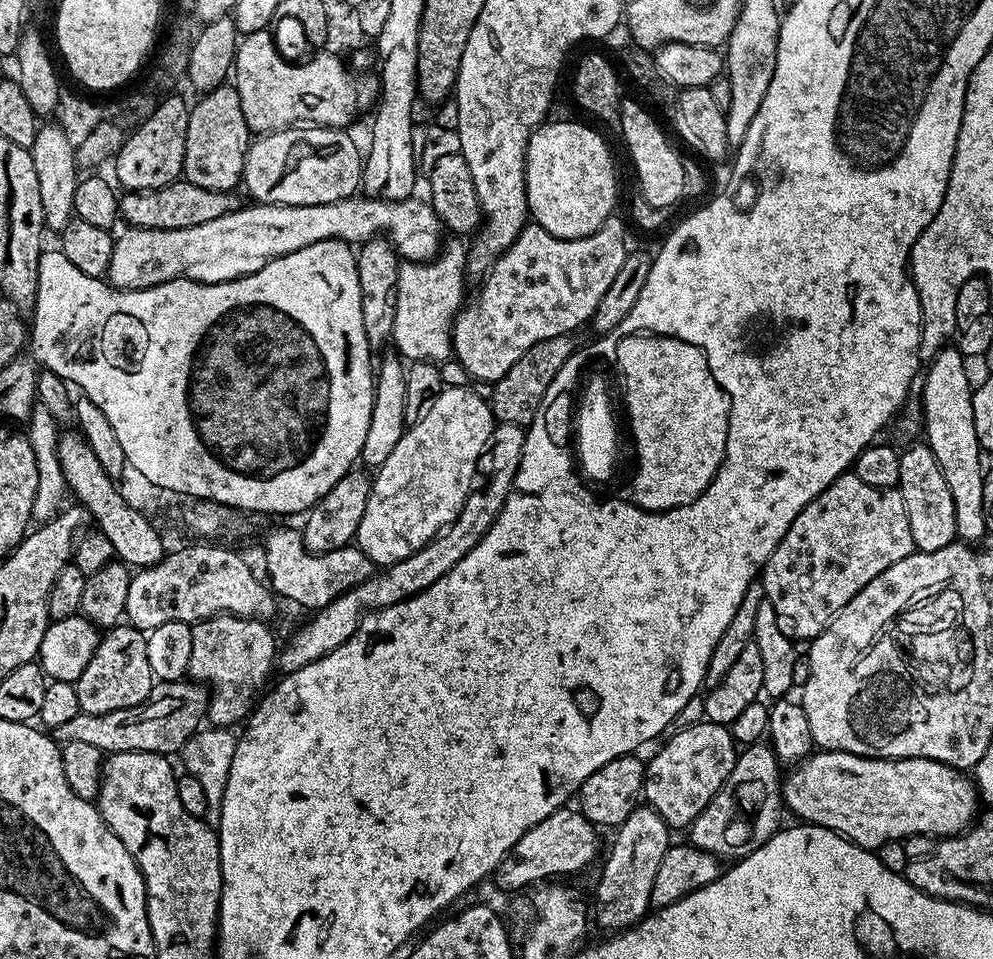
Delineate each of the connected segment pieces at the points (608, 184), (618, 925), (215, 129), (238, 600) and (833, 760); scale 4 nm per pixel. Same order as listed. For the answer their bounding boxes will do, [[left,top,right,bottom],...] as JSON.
[[524,120,617,238],[594,806,670,930],[183,82,250,192],[126,542,277,634],[782,751,977,850]]

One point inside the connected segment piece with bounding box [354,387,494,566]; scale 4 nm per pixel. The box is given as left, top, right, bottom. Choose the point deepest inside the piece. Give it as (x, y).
(420, 490)

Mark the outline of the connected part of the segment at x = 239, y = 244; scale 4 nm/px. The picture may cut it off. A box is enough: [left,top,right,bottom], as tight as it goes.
[106,198,442,290]

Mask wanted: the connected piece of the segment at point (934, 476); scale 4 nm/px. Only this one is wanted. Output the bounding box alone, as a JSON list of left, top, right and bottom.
[898,442,957,552]

